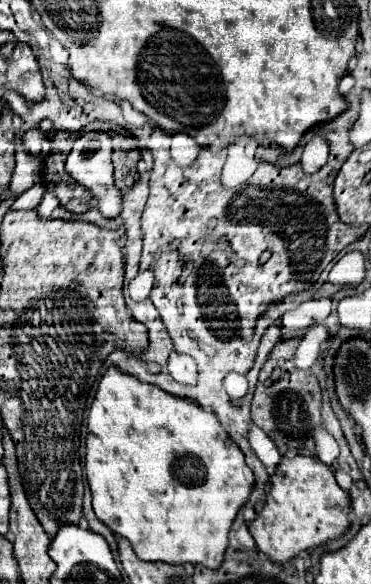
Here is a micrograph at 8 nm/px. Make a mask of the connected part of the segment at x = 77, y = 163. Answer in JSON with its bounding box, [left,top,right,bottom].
[66,132,122,218]

